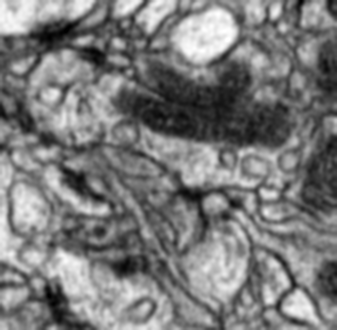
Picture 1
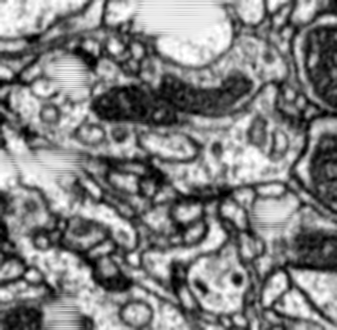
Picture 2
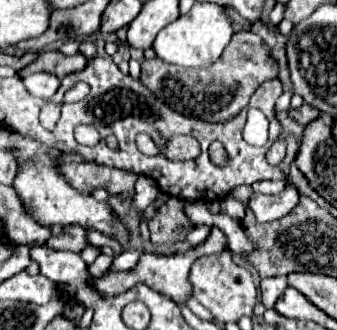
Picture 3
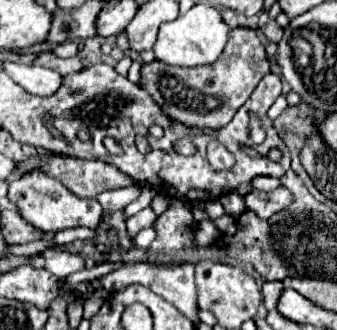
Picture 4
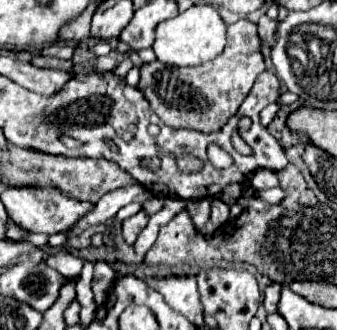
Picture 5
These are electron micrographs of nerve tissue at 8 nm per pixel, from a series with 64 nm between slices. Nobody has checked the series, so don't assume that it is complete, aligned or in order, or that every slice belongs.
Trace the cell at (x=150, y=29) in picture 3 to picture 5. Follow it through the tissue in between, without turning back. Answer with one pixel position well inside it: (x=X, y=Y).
(x=140, y=34)

